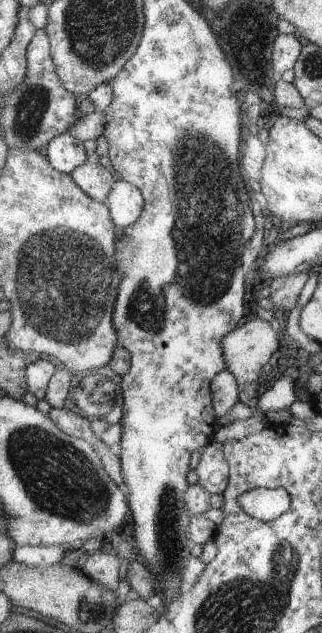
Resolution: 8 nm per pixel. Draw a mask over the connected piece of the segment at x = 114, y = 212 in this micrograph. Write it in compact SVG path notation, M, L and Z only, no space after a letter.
M125 180L117 181L105 202L111 211L112 220L121 228L136 224L143 215L145 198L143 191Z

